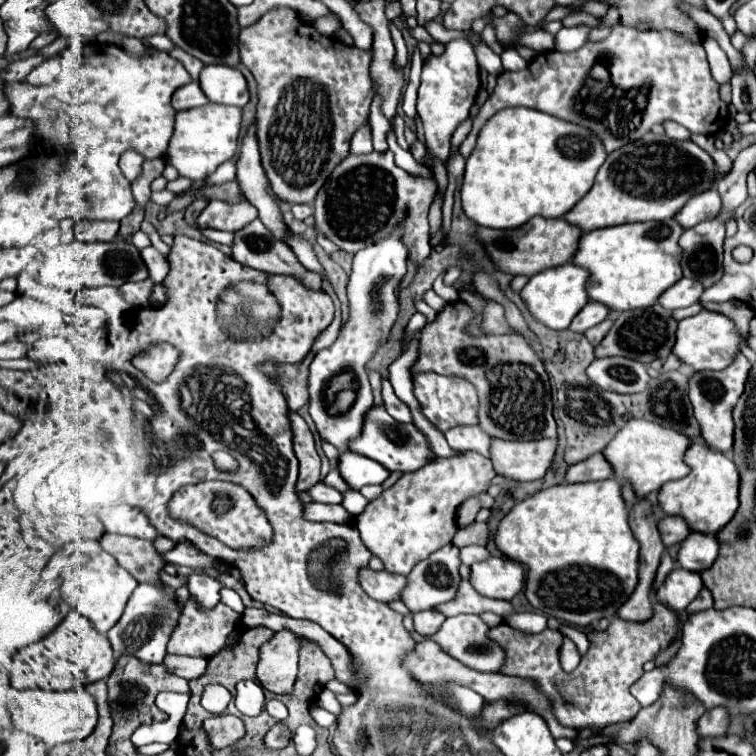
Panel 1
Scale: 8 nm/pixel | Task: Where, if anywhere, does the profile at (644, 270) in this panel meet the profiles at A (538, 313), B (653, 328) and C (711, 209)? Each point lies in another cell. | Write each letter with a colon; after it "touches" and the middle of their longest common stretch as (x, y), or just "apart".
A: touches (587, 279)
B: touches (637, 308)
C: touches (678, 223)

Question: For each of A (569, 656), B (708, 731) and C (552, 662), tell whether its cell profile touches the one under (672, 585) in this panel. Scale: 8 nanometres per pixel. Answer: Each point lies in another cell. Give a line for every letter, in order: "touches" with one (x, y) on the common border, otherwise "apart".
A: apart
B: apart
C: touches (665, 607)

